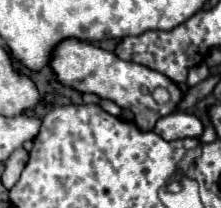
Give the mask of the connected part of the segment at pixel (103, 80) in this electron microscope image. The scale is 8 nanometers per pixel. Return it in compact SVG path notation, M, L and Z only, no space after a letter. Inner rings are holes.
M66 38L66 40L62 40L52 50L50 68L52 68L56 80L62 86L74 88L74 90L80 90L80 92L82 92L82 88L86 88L86 92L92 92L92 94L96 94L100 98L106 98L106 100L116 102L122 108L132 110L134 116L136 116L136 120L138 120L136 126L142 132L154 130L154 124L158 122L158 118L174 112L176 104L182 98L182 92L178 90L178 86L174 82L170 82L164 74L160 74L156 70L150 70L146 66L140 66L136 62L120 60L118 56L114 56L114 52L106 52L102 48L92 46L90 42L76 40L76 38ZM156 86L162 86L162 88L166 88L170 92L170 102L166 102L166 104L160 106L154 100L152 94L154 94Z

